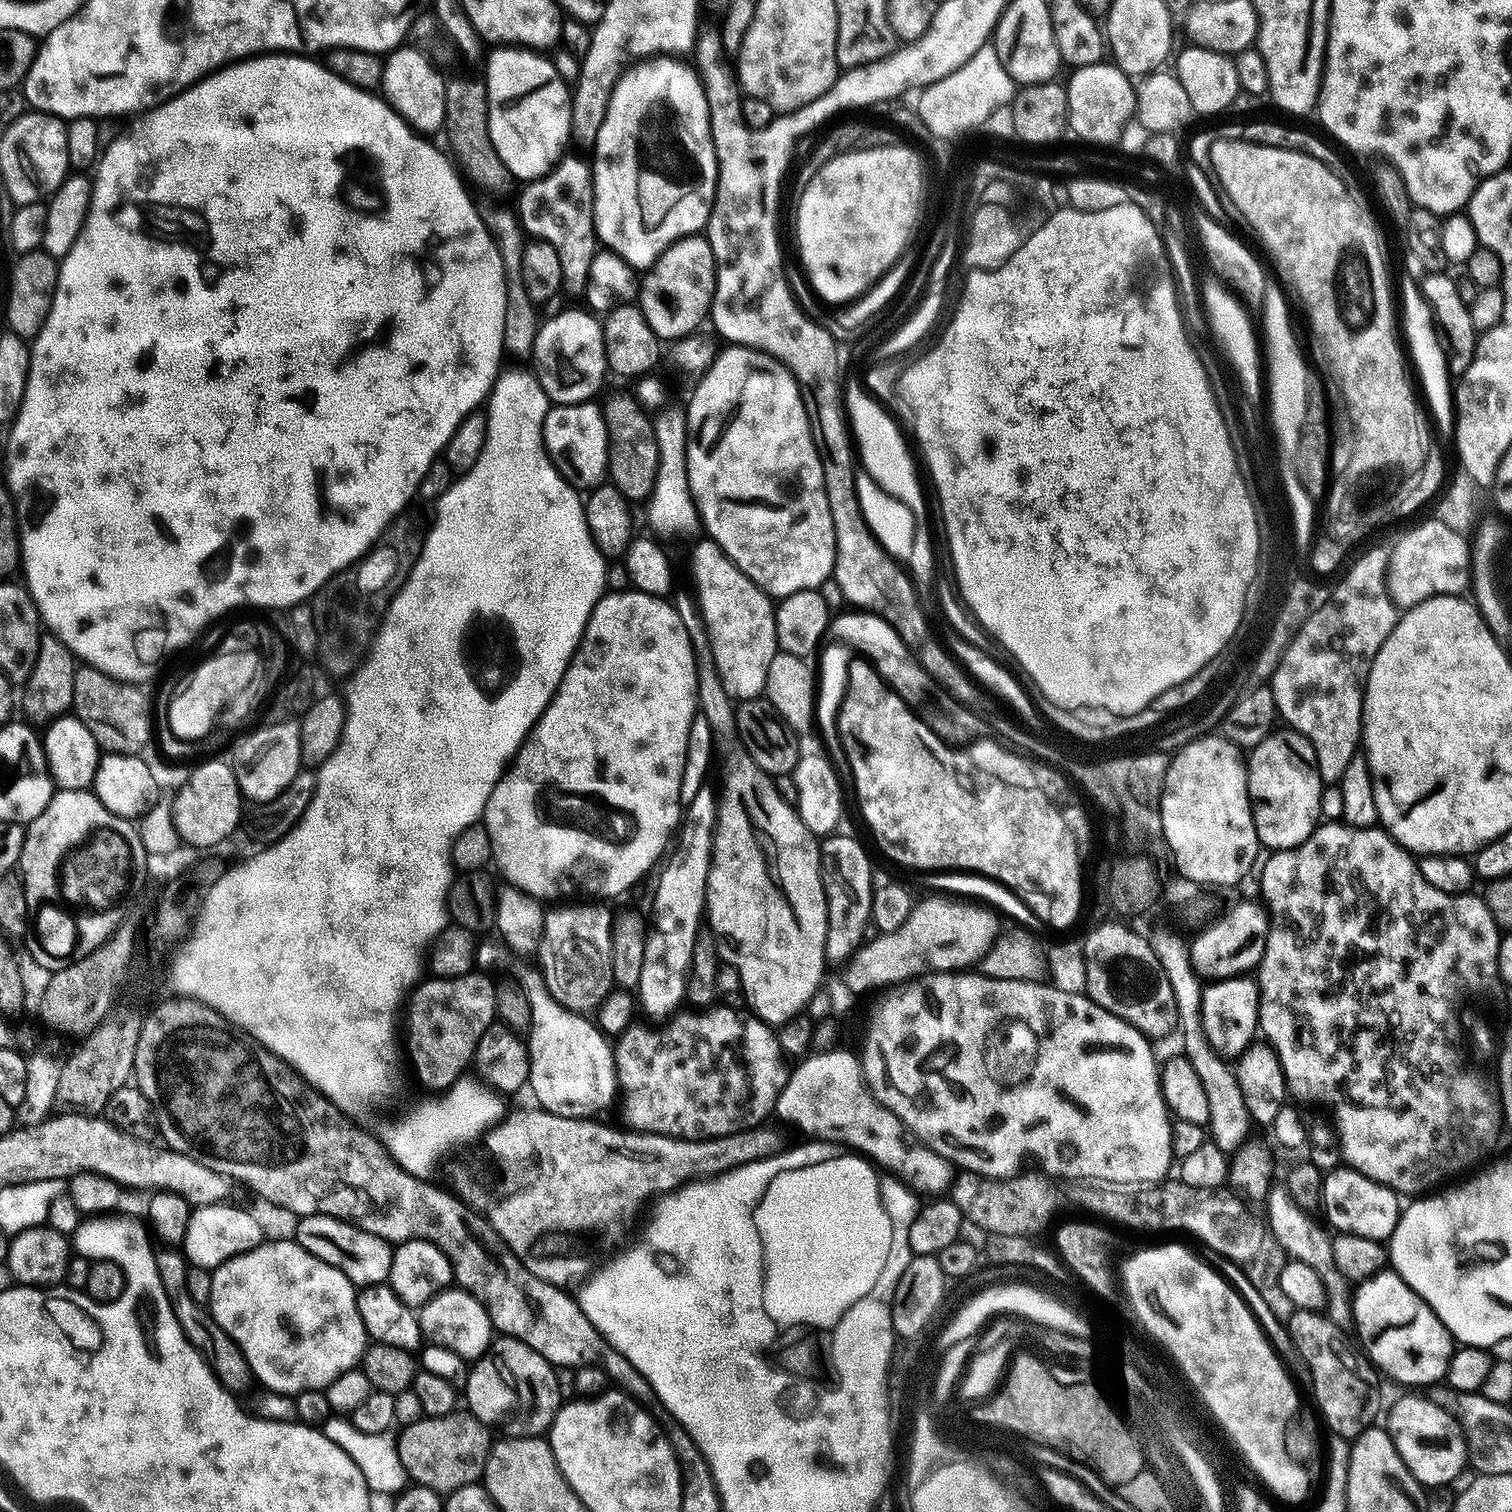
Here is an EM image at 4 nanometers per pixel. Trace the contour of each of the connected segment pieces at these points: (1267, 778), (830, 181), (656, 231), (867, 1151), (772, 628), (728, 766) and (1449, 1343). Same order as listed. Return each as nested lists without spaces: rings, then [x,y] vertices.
[[[1274,730],[1258,746],[1247,753],[1246,763],[1248,766],[1248,797],[1252,803],[1252,817],[1256,833],[1261,845],[1268,850],[1281,848],[1293,848],[1306,838],[1318,827],[1321,819],[1320,803],[1322,802],[1322,790],[1325,783],[1320,779],[1320,771],[1316,769],[1316,751],[1314,746],[1302,734],[1291,730]]]
[[[882,146],[867,148],[866,150],[856,148],[834,157],[830,162],[826,162],[818,170],[813,180],[799,193],[800,201],[796,204],[796,244],[800,247],[800,260],[804,263],[804,272],[808,275],[813,290],[826,303],[844,306],[844,296],[852,296],[852,292],[860,292],[860,288],[864,288],[864,284],[868,284],[868,280],[872,280],[872,276],[876,276],[876,272],[880,272],[880,268],[884,268],[884,264],[888,264],[888,260],[892,260],[892,256],[896,256],[896,252],[900,252],[900,244],[904,244],[904,236],[908,236],[908,228],[912,228],[917,198],[921,190],[919,164],[922,161],[922,156],[919,154],[920,152],[916,148],[907,151],[903,151],[902,148],[884,148]]]
[[[653,56],[633,63],[624,69],[618,78],[614,90],[610,94],[610,102],[606,106],[606,118],[602,118],[602,126],[598,126],[598,138],[594,145],[596,157],[591,157],[592,166],[592,213],[596,223],[597,241],[607,251],[618,254],[633,270],[647,270],[671,244],[687,236],[703,233],[708,226],[708,219],[712,213],[712,199],[716,196],[716,151],[710,134],[710,114],[704,87],[700,84],[700,77],[691,63],[674,56]]]
[[[840,1047],[813,1051],[789,1071],[786,1086],[776,1099],[775,1119],[793,1124],[808,1135],[805,1137],[820,1142],[829,1140],[829,1145],[857,1151],[879,1167],[889,1167],[898,1180],[918,1194],[926,1192],[932,1196],[947,1191],[954,1178],[953,1165],[919,1142],[908,1144],[901,1120],[886,1110],[868,1088],[859,1055]]]
[[[700,539],[692,548],[691,587],[710,634],[718,678],[722,678],[722,686],[726,686],[726,694],[733,701],[763,697],[766,674],[778,651],[773,597],[763,592],[749,576],[742,574],[742,570],[734,566],[732,559],[713,540]]]
[[[736,746],[736,749],[728,756],[728,761],[724,764],[724,785],[718,788],[718,803],[716,806],[716,833],[712,843],[712,865],[710,874],[706,882],[706,924],[713,936],[719,938],[716,941],[720,951],[721,961],[728,964],[736,971],[736,976],[740,979],[740,988],[744,991],[744,1000],[749,1004],[751,1015],[758,1017],[763,1024],[773,1026],[785,1026],[791,1023],[796,1017],[807,1009],[811,999],[824,983],[824,964],[828,960],[826,954],[826,926],[828,925],[828,903],[826,902],[826,890],[824,889],[824,879],[820,869],[820,846],[821,841],[813,832],[808,829],[806,822],[796,813],[793,805],[787,804],[782,799],[782,794],[778,794],[778,786],[773,777],[767,776],[750,758],[750,754],[745,752],[743,747]]]
[[[1385,1270],[1368,1280],[1359,1281],[1355,1285],[1351,1302],[1354,1328],[1360,1331],[1364,1339],[1366,1355],[1387,1379],[1389,1376],[1400,1384],[1409,1384],[1412,1387],[1409,1389],[1424,1390],[1439,1385],[1447,1377],[1454,1351],[1453,1338],[1429,1304],[1396,1271]]]

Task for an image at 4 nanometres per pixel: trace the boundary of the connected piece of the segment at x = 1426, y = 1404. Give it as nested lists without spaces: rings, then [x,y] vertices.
[[[1408,1395],[1412,1396],[1402,1397],[1386,1412],[1386,1427],[1392,1435],[1392,1441],[1398,1446],[1398,1452],[1402,1454],[1402,1462],[1406,1462],[1410,1474],[1414,1474],[1414,1478],[1425,1489],[1435,1490],[1455,1485],[1460,1471],[1470,1464],[1468,1437],[1462,1424],[1427,1395]]]

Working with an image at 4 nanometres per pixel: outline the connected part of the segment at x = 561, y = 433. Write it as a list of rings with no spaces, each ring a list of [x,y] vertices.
[[[565,402],[549,407],[544,423],[544,448],[552,464],[569,484],[580,490],[591,490],[605,483],[608,475],[608,431],[599,403]]]

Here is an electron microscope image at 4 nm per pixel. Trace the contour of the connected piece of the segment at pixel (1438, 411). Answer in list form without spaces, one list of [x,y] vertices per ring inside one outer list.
[[[1404,277],[1398,284],[1398,292],[1402,294],[1402,306],[1400,305],[1400,326],[1402,336],[1412,363],[1416,366],[1422,390],[1424,402],[1434,423],[1437,437],[1448,442],[1455,439],[1455,397],[1452,375],[1448,366],[1448,352],[1441,340],[1439,331],[1435,325],[1433,312],[1421,294],[1420,283],[1416,278]]]

